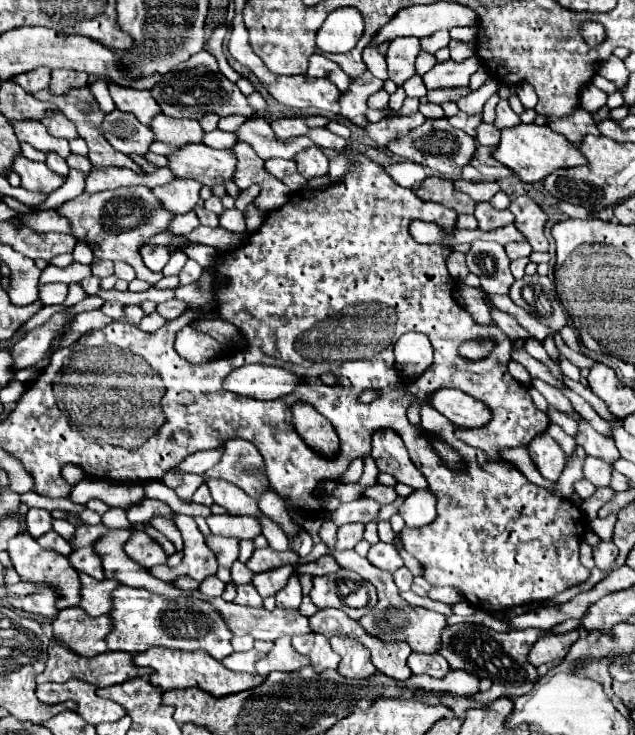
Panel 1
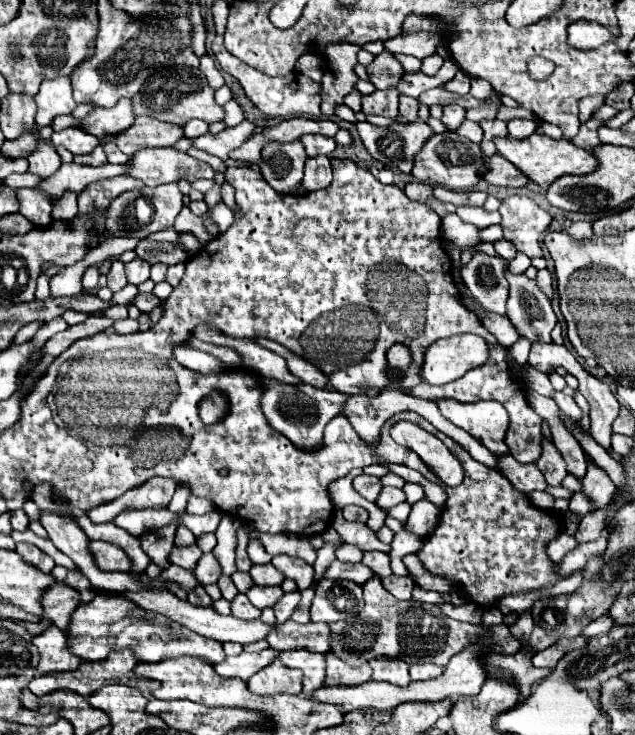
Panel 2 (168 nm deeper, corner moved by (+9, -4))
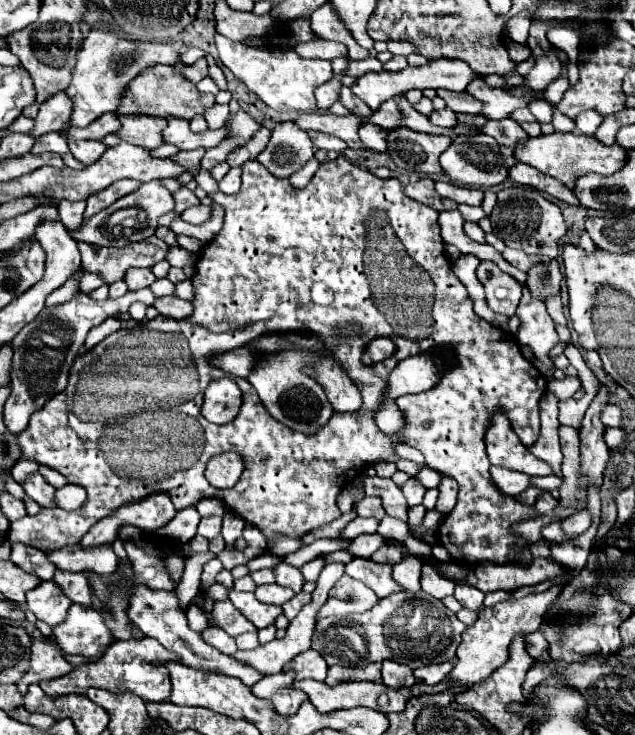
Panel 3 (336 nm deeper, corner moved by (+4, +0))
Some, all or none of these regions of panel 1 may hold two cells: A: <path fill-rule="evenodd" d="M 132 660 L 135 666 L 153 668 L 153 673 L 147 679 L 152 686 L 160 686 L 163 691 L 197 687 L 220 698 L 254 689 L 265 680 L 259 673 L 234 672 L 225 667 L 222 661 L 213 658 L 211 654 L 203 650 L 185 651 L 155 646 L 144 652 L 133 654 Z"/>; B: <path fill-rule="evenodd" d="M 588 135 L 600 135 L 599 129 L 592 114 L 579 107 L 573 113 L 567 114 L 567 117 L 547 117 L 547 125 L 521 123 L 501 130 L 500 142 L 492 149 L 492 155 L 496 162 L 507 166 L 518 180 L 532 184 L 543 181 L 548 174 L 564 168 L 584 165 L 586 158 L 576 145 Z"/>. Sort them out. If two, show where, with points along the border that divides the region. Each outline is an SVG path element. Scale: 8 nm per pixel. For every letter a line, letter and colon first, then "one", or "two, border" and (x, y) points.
A: one
B: two, border (545, 125), (548, 125), (575, 145)

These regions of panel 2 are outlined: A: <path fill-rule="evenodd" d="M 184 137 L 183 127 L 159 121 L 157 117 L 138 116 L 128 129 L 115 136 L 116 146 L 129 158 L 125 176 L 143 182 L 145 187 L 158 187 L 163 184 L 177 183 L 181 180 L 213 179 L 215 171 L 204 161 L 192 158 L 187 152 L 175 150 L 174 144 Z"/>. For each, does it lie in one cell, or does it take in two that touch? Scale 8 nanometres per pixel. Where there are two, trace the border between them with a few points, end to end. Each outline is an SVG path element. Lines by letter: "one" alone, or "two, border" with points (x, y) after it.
A: two, border (172, 147), (143, 147), (130, 157)

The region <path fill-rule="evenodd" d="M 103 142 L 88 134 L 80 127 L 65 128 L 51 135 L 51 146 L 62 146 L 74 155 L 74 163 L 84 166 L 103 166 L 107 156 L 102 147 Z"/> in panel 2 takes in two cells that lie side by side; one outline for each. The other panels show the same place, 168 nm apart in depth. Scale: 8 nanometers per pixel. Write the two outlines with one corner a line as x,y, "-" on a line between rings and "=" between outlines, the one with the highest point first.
80,127
65,128
51,135
51,146
62,146
73,155
91,154
103,142
=
103,144
96,147
95,150
92,151
91,154
86,155
74,155
74,163
84,165
84,166
103,166
103,164
107,164
107,156
104,153

